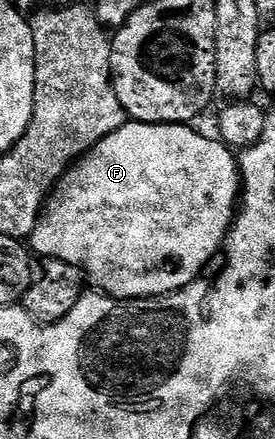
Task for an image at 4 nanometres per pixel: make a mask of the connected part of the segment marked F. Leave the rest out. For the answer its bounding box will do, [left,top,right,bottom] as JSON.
[30,121,242,299]

